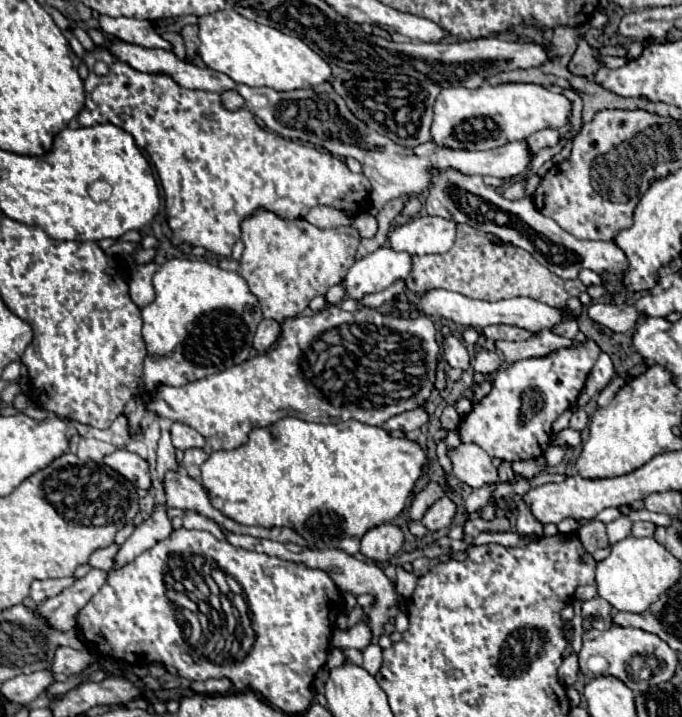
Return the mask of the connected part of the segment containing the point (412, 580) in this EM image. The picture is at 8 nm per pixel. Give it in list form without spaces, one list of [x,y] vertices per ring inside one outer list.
[[[402,567],[396,568],[396,589],[397,592],[406,599],[410,598],[417,584],[417,577],[406,572]]]

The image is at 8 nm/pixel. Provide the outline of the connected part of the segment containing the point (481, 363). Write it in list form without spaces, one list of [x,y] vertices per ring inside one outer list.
[[[480,350],[476,354],[476,358],[472,360],[472,368],[476,372],[492,374],[492,372],[496,372],[500,368],[500,356],[496,352],[492,352],[492,350]]]

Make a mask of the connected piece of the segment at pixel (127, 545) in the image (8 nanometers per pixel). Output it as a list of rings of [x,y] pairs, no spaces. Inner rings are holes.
[[[157,505],[150,518],[144,520],[142,524],[138,524],[134,528],[134,532],[130,534],[130,538],[124,542],[124,546],[118,550],[112,570],[118,570],[118,568],[126,566],[140,552],[148,550],[150,546],[154,546],[160,540],[166,540],[172,532],[174,532],[174,528],[172,528],[172,524],[168,520],[167,507],[165,505]]]

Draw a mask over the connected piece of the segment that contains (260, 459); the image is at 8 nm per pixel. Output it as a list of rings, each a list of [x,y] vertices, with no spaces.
[[[280,418],[280,420],[284,420],[284,426],[274,424],[270,428],[254,428],[248,434],[246,444],[242,444],[234,450],[212,452],[208,456],[208,460],[202,464],[202,484],[206,486],[210,500],[214,502],[214,506],[218,510],[222,510],[222,514],[226,514],[232,520],[238,520],[240,524],[246,524],[246,526],[284,526],[284,524],[288,524],[308,544],[324,546],[324,548],[340,548],[348,554],[356,554],[360,548],[362,536],[370,528],[392,522],[406,508],[406,502],[408,502],[416,482],[422,478],[424,468],[430,464],[430,460],[426,458],[426,452],[422,450],[422,446],[418,442],[408,440],[408,438],[392,438],[384,428],[368,426],[368,424],[362,424],[358,420],[346,420],[346,422],[338,422],[338,424],[316,424],[316,422],[304,422],[300,418]]]

